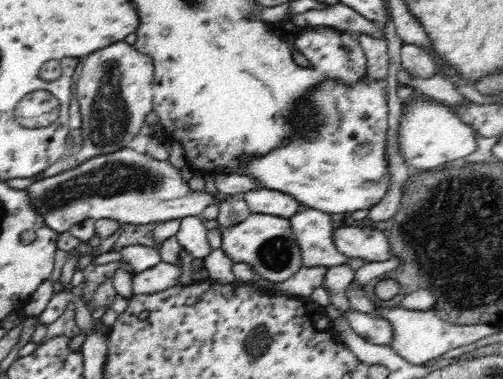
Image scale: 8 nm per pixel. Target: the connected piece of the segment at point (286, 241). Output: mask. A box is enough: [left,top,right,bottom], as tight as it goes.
[205,213,301,282]

